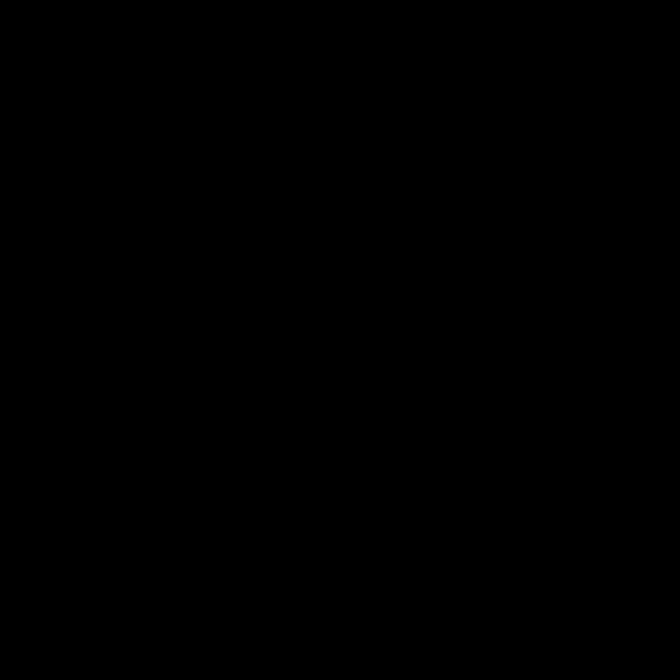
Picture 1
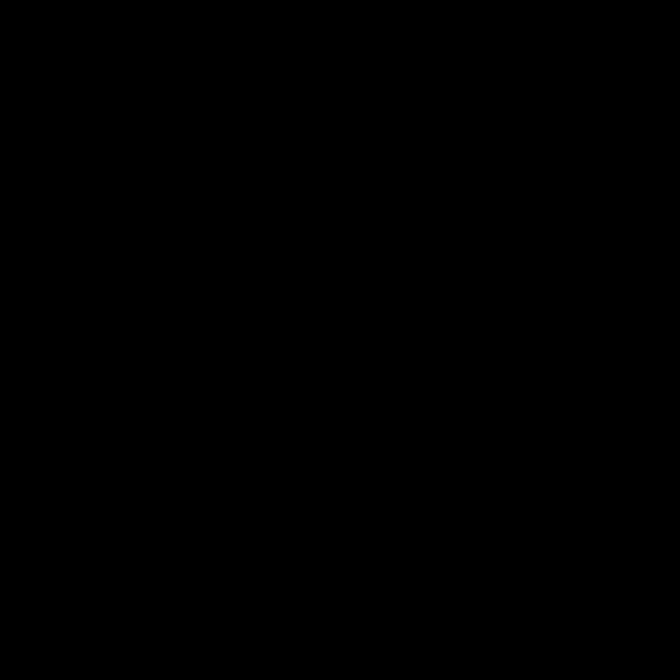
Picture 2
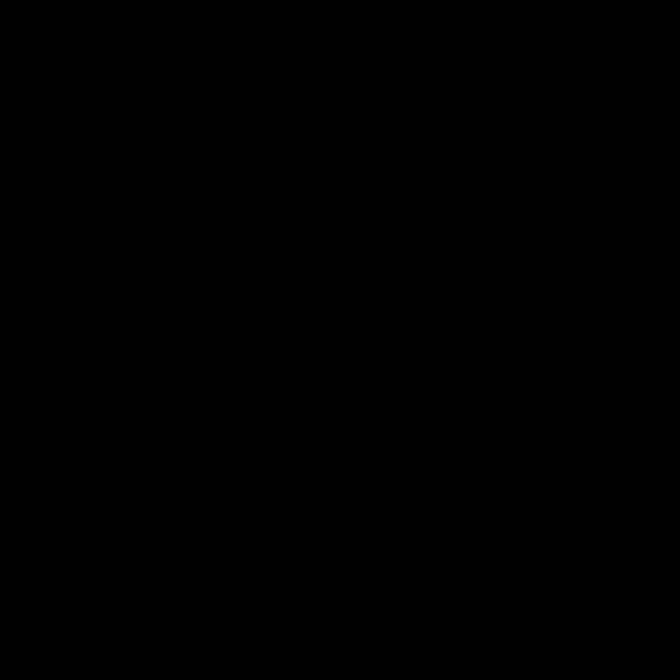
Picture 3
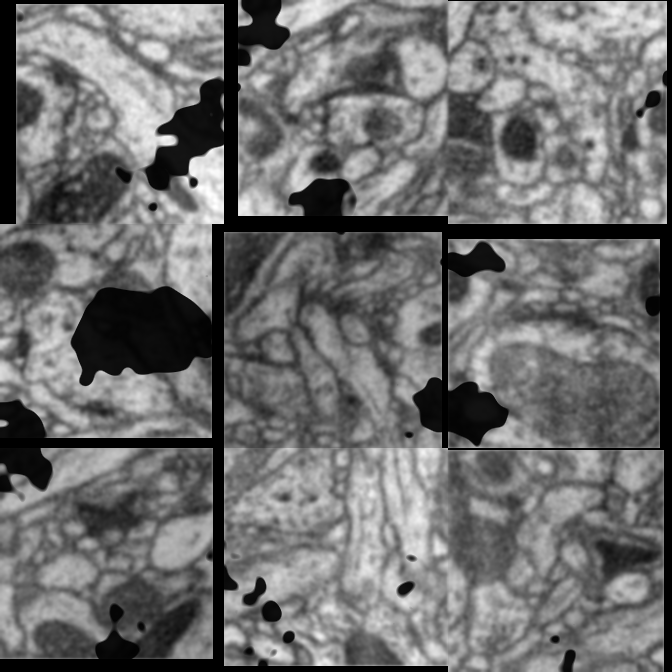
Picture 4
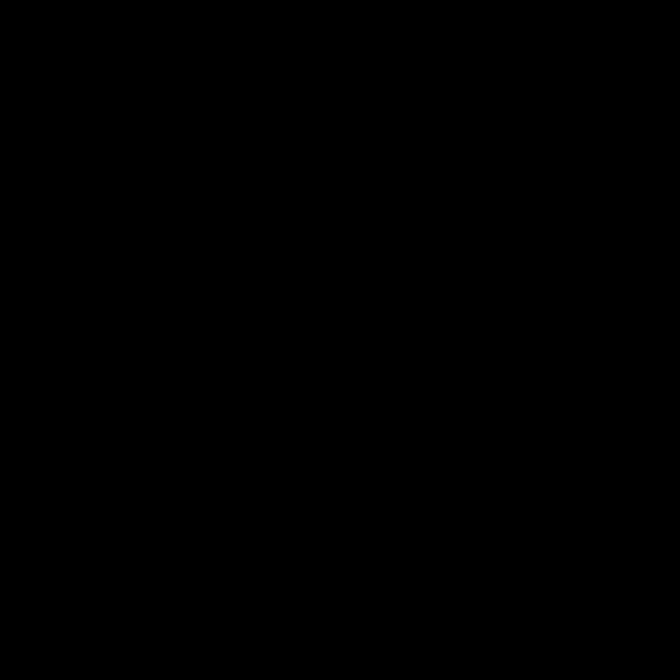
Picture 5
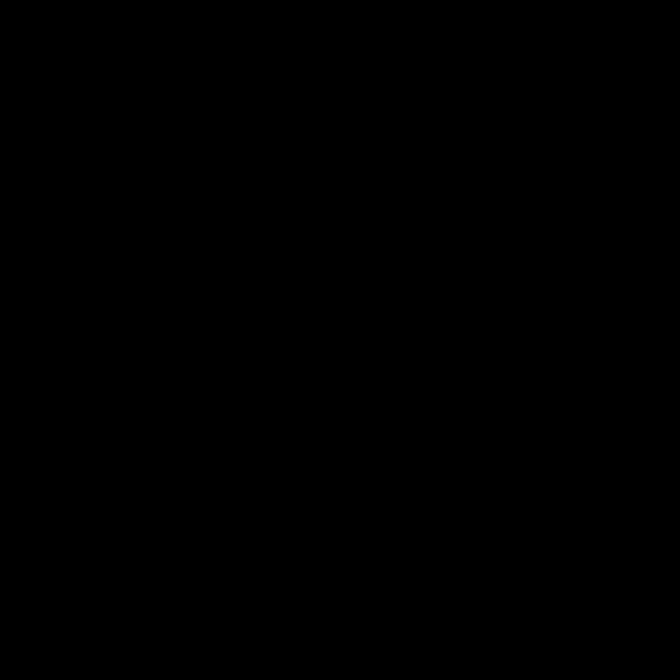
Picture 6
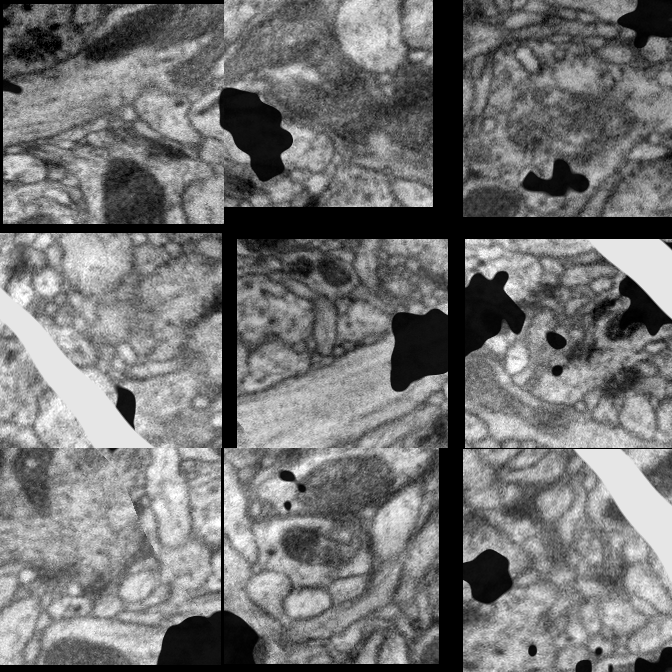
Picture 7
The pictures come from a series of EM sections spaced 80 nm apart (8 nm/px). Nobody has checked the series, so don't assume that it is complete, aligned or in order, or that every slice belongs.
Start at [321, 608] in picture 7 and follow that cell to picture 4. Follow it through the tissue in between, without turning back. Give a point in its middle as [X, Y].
[362, 162]

